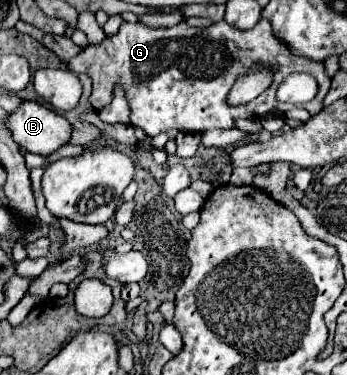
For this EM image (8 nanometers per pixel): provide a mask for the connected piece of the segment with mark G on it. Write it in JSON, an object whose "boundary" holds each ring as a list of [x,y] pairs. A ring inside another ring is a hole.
{"boundary":[[[267,20],[251,30],[239,30],[227,22],[217,22],[209,28],[191,28],[179,22],[171,28],[149,28],[141,22],[123,22],[115,36],[107,36],[97,46],[83,48],[69,60],[71,72],[85,72],[93,80],[93,92],[89,104],[95,110],[105,108],[119,84],[125,90],[125,98],[131,108],[131,124],[143,128],[151,138],[163,130],[175,128],[181,132],[207,132],[213,128],[235,128],[239,118],[265,116],[269,112],[287,112],[289,104],[281,104],[275,98],[275,90],[283,76],[291,72],[309,72],[319,82],[319,94],[307,102],[307,112],[313,116],[323,108],[323,100],[331,88],[331,78],[325,72],[323,62],[293,54],[289,46],[273,34]],[[255,66],[269,66],[273,72],[271,86],[253,102],[239,110],[225,104],[227,92],[237,78],[251,74]]]}

